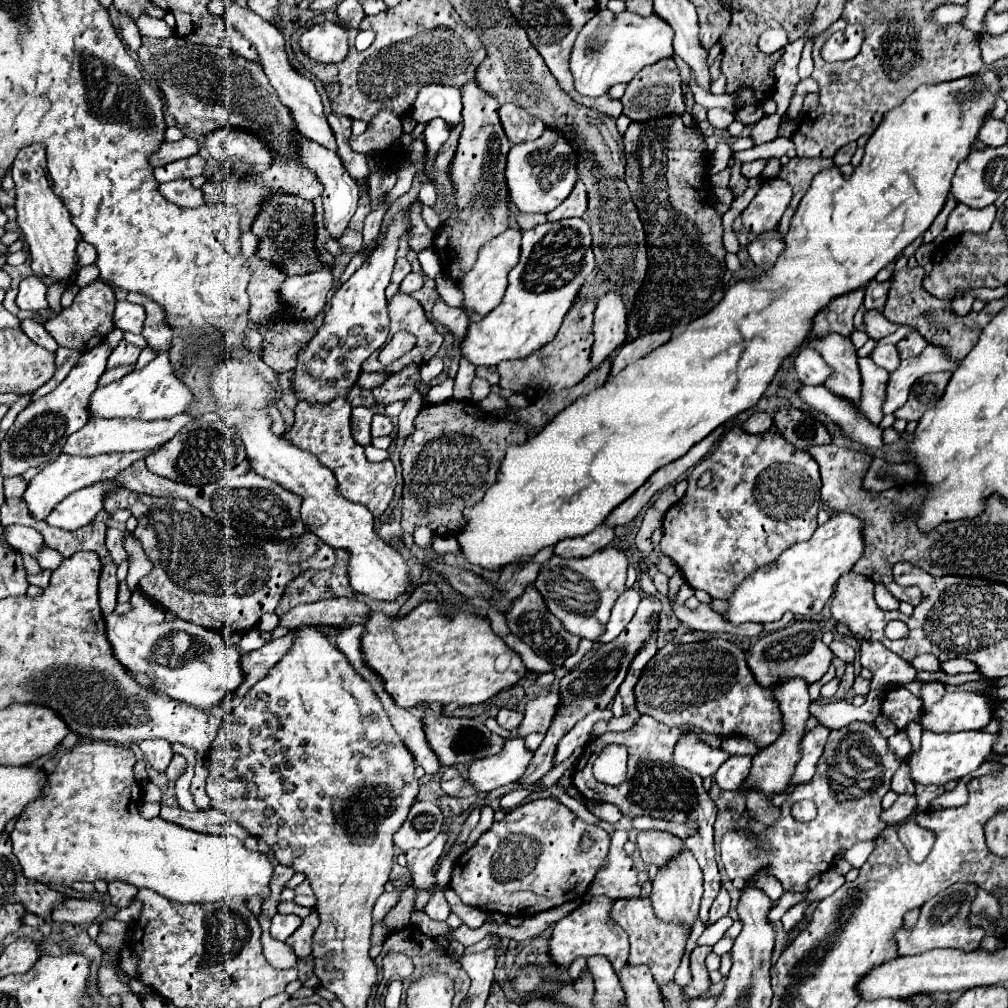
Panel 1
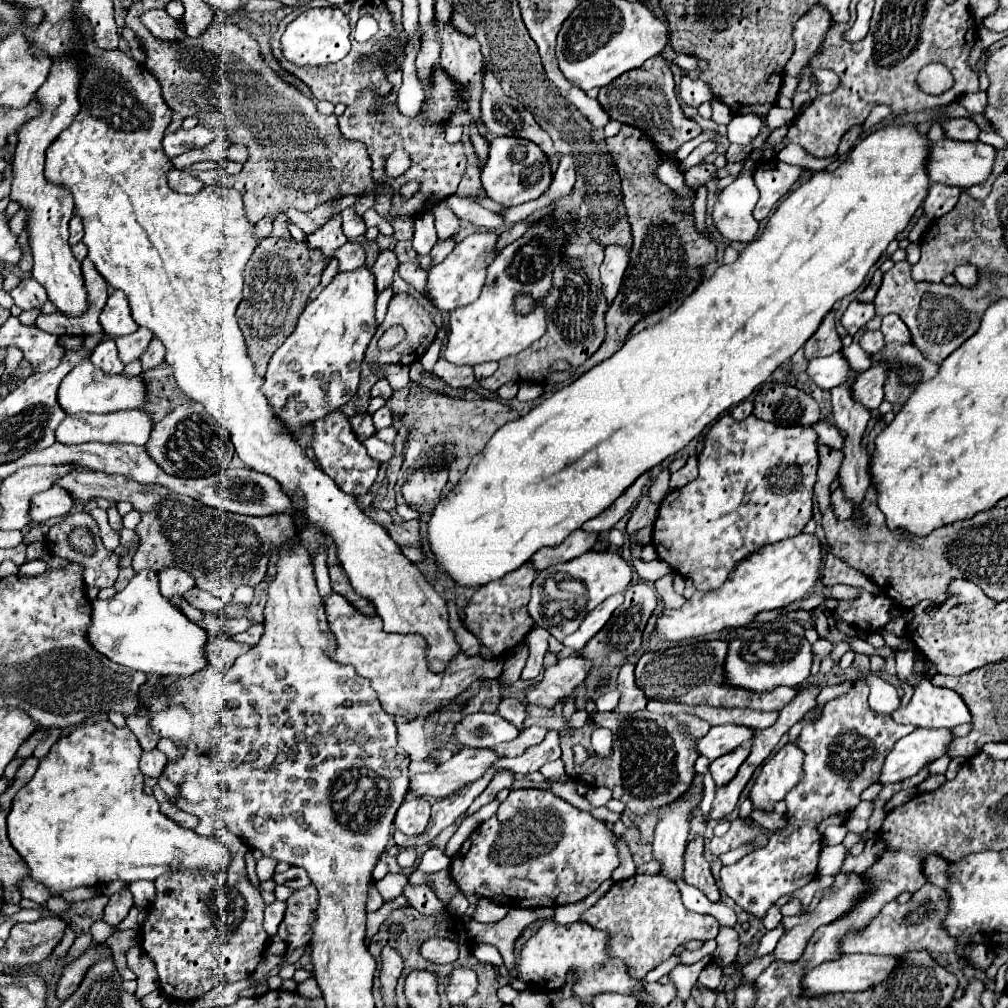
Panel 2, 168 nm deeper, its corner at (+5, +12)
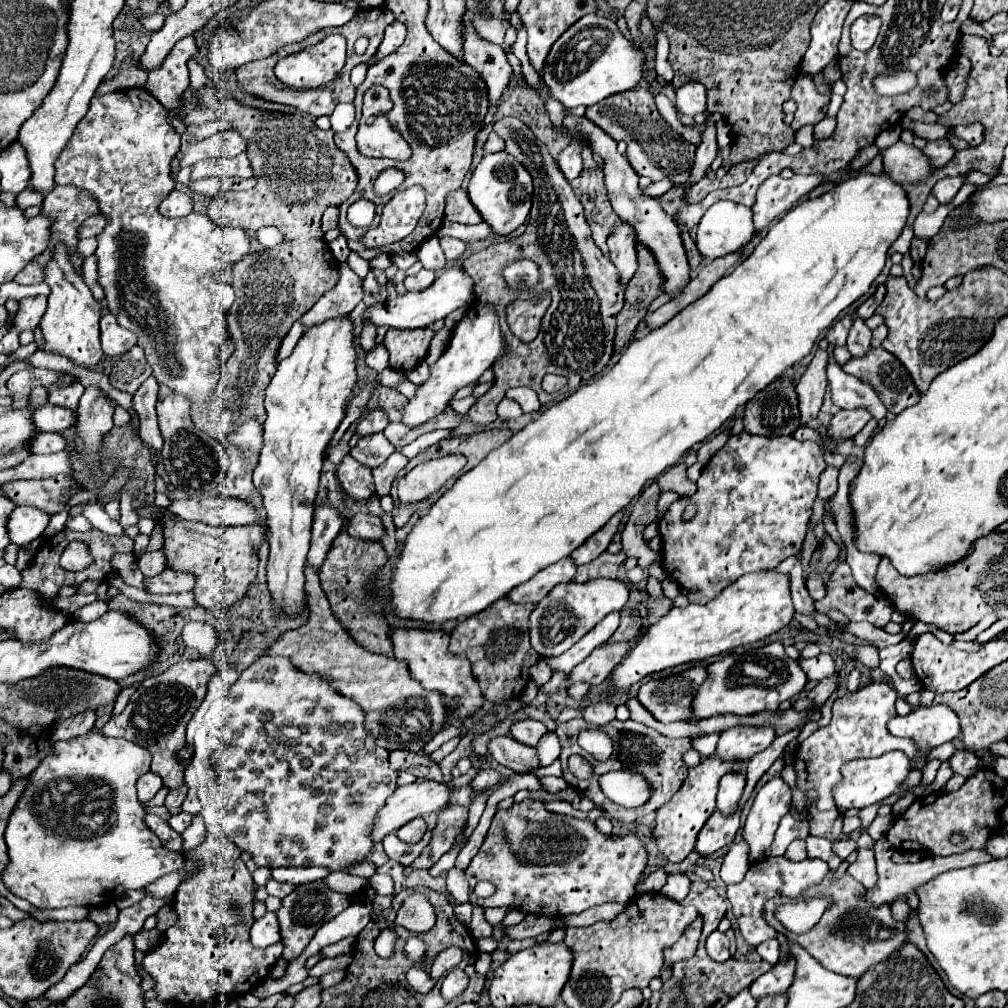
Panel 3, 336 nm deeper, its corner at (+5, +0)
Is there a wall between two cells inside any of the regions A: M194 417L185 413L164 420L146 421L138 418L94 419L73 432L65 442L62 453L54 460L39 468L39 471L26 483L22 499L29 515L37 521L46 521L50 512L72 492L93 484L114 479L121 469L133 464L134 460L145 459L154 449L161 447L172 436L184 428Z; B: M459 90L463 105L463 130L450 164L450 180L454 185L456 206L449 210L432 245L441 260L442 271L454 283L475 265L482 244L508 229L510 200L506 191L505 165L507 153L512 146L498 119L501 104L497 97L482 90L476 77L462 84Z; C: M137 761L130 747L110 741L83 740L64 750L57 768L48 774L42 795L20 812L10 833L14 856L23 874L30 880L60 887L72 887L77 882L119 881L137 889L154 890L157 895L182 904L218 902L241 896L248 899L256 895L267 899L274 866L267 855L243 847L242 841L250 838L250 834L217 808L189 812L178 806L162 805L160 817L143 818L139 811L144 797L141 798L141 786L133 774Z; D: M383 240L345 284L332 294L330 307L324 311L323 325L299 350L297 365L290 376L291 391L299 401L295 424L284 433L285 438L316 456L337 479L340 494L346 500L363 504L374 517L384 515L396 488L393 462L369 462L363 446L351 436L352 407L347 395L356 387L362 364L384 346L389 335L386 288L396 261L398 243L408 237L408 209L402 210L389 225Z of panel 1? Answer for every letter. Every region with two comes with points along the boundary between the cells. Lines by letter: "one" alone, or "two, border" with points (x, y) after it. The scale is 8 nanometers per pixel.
A: two, border (150, 451), (117, 451), (96, 455), (62, 453)
B: one
C: two, border (159, 817), (194, 831), (205, 834), (232, 835), (241, 841)
D: two, border (346, 397), (340, 396), (322, 405), (303, 401), (299, 402)

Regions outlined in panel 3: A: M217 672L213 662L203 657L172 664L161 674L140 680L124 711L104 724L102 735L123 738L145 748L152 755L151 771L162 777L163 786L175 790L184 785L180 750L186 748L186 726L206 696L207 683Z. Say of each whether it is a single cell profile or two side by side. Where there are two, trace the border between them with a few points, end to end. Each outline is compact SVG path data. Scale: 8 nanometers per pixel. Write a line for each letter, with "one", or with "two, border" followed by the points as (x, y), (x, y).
A: one

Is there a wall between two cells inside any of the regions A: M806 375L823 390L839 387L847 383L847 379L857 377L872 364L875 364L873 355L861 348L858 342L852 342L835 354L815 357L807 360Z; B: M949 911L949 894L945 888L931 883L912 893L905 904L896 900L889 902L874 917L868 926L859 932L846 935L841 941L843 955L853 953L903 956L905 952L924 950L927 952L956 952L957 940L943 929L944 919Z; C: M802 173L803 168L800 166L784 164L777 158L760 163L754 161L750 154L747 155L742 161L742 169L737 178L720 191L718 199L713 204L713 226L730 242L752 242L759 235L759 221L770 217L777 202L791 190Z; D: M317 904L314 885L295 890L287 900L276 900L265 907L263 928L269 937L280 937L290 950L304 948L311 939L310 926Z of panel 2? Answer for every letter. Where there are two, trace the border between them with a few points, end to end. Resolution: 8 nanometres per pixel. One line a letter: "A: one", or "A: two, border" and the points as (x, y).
A: two, border (841, 351), (840, 353), (849, 365), (858, 373)
B: one
C: two, border (758, 162), (752, 171), (753, 182), (758, 191), (757, 202), (752, 214), (759, 220)
D: two, border (285, 901), (285, 912), (277, 927), (277, 934)

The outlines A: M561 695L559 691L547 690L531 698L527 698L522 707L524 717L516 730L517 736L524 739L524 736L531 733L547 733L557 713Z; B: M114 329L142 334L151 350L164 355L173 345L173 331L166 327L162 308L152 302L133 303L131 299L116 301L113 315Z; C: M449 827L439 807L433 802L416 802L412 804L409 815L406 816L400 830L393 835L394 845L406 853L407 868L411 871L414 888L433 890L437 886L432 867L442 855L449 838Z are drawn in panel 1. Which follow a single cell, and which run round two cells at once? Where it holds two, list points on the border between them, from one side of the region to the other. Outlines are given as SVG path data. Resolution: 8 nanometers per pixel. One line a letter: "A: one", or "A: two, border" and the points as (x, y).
A: one
B: two, border (143, 302), (145, 316), (142, 321), (141, 333)
C: two, border (446, 825), (427, 845), (420, 848), (412, 847), (405, 852)

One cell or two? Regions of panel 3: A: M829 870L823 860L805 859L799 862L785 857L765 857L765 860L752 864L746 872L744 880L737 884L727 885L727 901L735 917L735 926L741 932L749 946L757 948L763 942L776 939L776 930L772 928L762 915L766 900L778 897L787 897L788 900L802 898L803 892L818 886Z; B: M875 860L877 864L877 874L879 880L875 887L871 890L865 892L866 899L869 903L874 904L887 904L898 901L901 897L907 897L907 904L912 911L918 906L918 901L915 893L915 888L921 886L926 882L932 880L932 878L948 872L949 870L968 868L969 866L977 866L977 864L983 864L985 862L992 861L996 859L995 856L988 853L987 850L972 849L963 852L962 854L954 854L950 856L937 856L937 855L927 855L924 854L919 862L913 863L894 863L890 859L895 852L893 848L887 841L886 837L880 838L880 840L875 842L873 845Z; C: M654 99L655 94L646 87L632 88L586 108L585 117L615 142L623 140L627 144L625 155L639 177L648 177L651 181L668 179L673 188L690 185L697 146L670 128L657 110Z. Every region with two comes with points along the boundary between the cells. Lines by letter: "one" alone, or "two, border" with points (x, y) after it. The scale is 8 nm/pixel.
A: one
B: one
C: one

